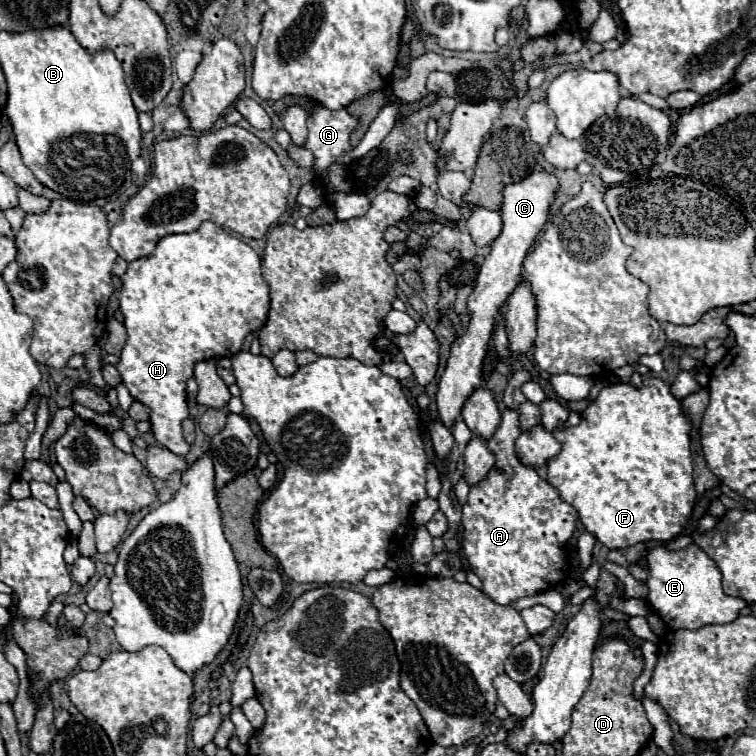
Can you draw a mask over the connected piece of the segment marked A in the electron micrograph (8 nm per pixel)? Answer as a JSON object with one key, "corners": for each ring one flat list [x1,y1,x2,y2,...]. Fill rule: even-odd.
{"corners":[[502,410,502,424,488,440,488,448,496,456,496,464,486,474,486,478,470,486,468,502,462,510,462,554,470,570,480,578,482,592,496,604,512,604,518,598,538,594,542,590,554,588,570,578,570,566,566,558,566,542,574,534,576,510,564,502,554,486,538,476,532,466,520,462,516,454,516,438,522,434,516,410]]}

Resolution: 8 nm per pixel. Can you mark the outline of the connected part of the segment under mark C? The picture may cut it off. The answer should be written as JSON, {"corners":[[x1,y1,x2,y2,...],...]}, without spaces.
{"corners":[[532,172,524,180,516,184,508,184,504,188,504,202,500,208,502,214,502,232,500,236,492,242,490,254,486,256,484,264,480,266,476,286,472,294,468,296,468,314,470,322,466,326,466,332,454,340,450,348,450,358,444,368,444,374,438,384,438,414,444,422,444,426,452,428,454,420,460,416,460,410,468,396,482,386,482,362,488,350,490,336,494,332,496,316,500,312,500,306,506,302,506,298,516,290,520,282,520,270,522,262,538,236,538,232,544,228,550,212,550,204,554,202,554,194,558,188,558,178,548,172]]}

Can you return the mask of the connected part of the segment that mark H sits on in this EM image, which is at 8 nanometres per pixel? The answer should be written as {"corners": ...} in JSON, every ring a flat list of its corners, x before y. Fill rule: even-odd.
{"corners":[[204,222,190,234,164,236,152,256,128,264,120,290,120,310,124,314,128,340,116,368,132,398,150,408,152,432,160,446,178,456,190,452,190,444,182,436,182,420,188,418,186,380,192,376,194,364,238,354,244,338,266,322,268,304,268,284,260,272,260,256,246,242,230,236,212,222]]}

